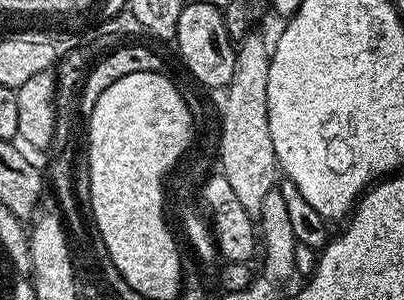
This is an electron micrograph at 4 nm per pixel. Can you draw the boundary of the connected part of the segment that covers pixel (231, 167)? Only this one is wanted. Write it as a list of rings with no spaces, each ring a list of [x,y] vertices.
[[[254,32],[248,33],[236,49],[233,78],[225,89],[227,98],[219,116],[217,164],[222,176],[237,194],[245,214],[258,218],[265,194],[276,191],[281,169],[269,138],[268,80],[270,49]]]

